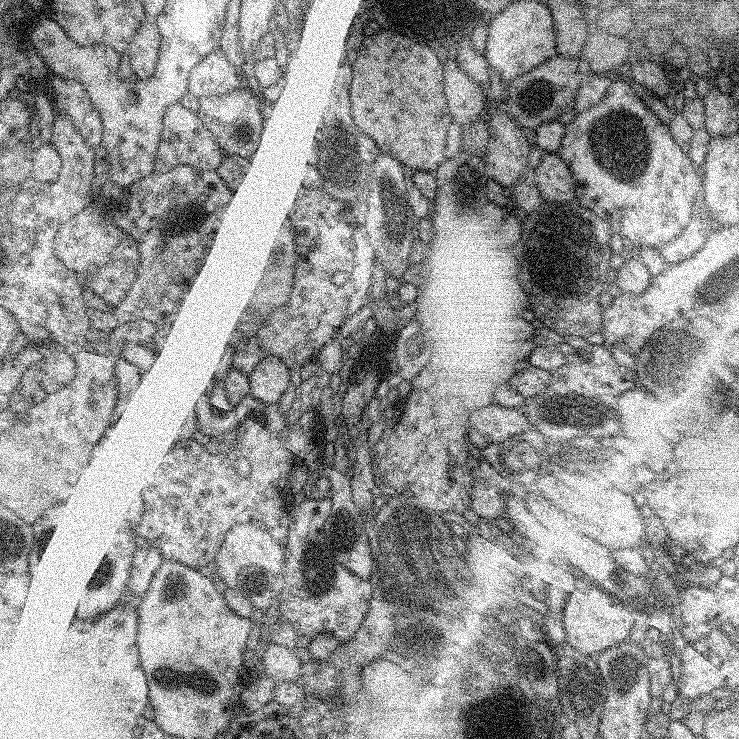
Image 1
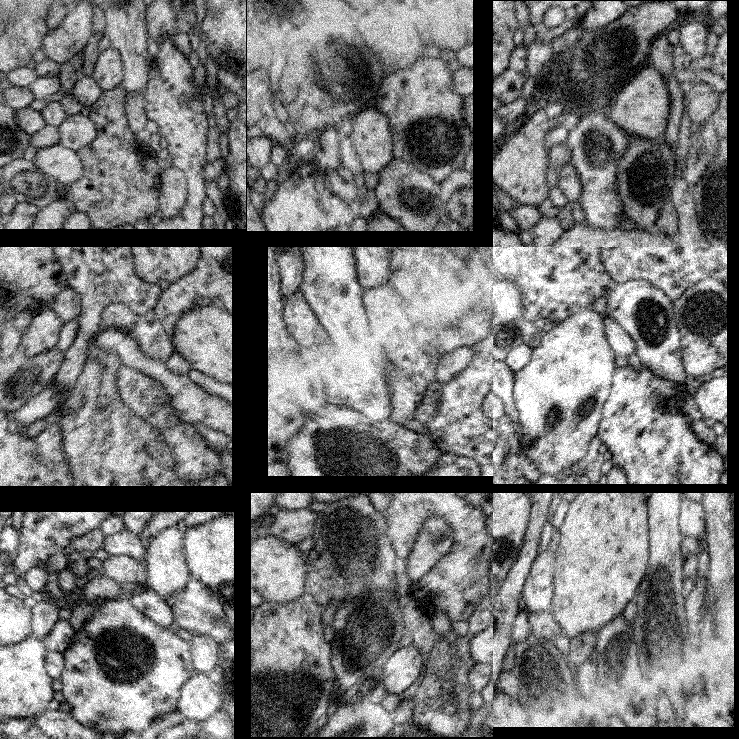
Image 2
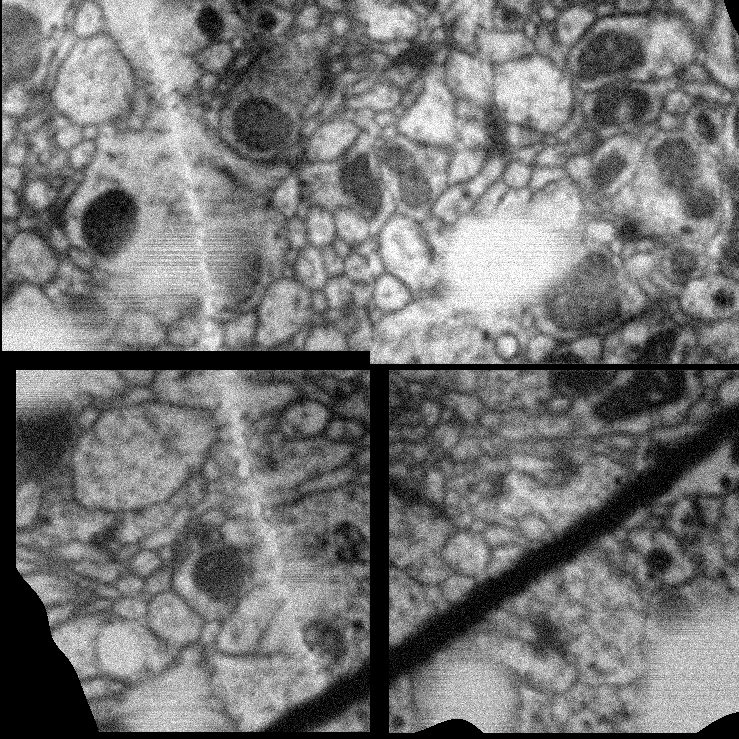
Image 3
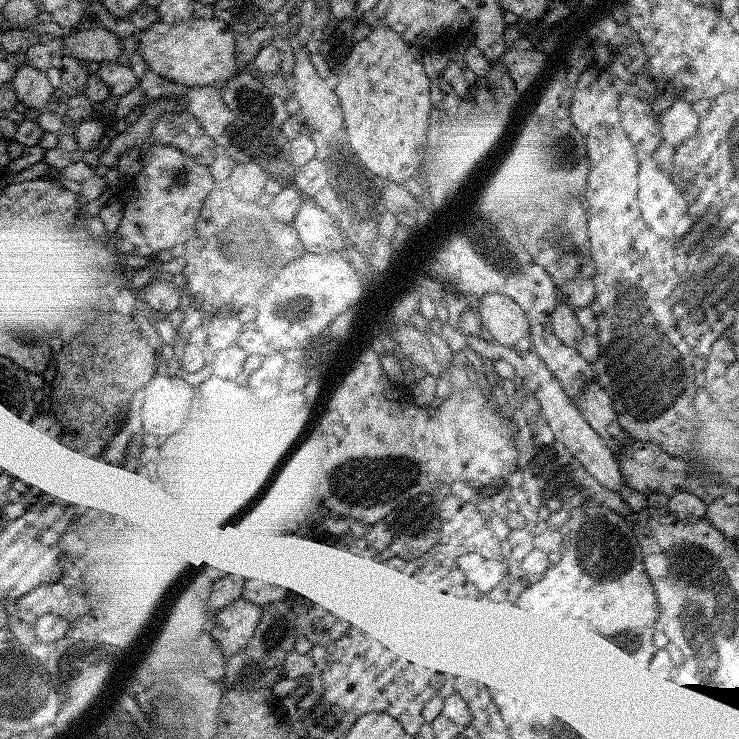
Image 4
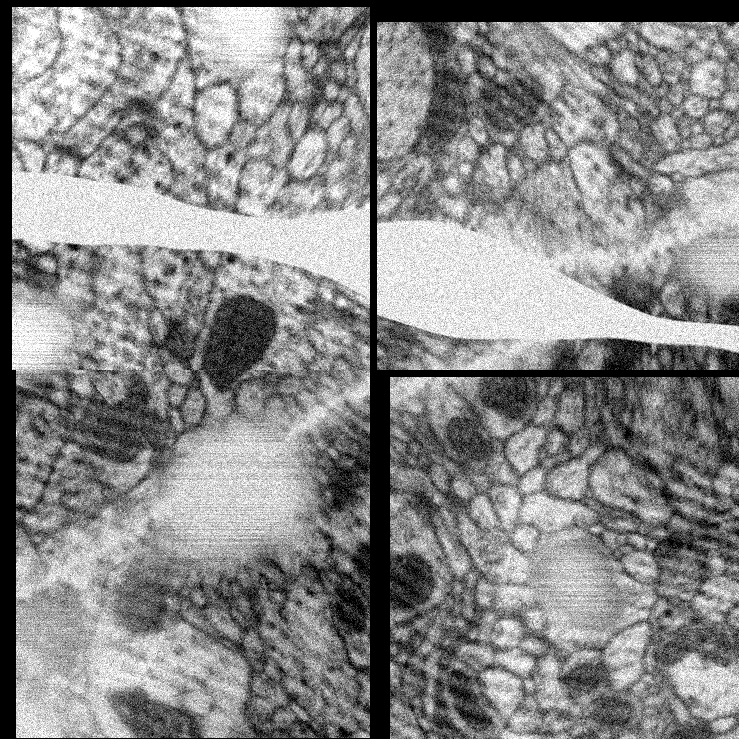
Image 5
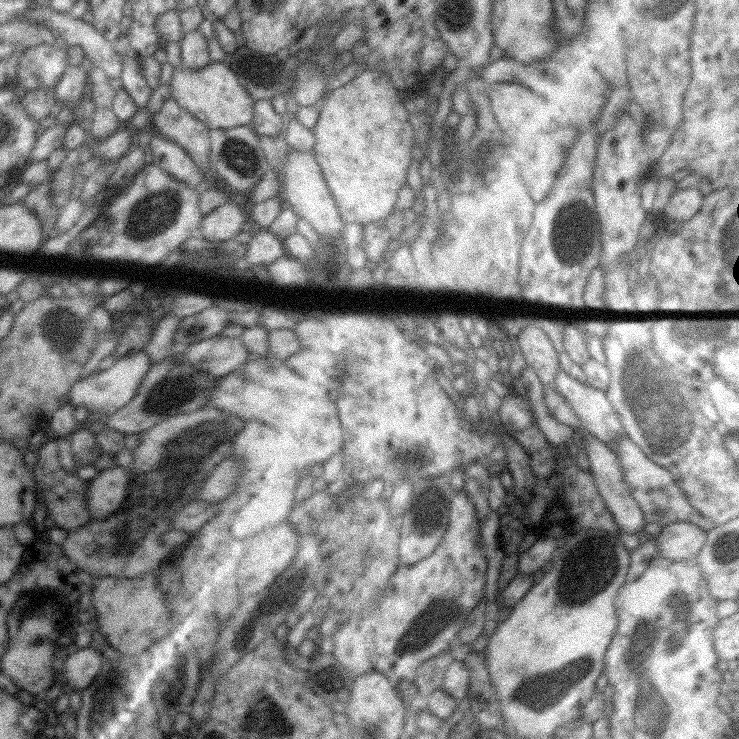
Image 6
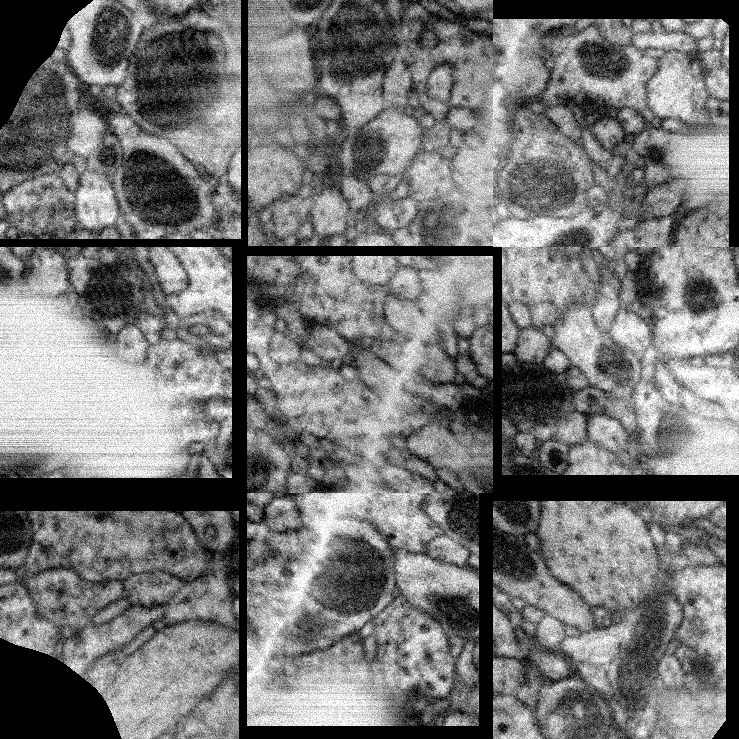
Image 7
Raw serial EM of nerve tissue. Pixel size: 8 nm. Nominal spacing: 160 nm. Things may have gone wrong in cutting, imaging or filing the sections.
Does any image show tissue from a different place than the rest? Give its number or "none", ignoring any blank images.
none

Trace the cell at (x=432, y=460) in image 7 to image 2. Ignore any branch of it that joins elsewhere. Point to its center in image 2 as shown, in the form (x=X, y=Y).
(x=160, y=21)

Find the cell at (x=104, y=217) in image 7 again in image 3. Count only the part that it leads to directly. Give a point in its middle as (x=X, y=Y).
(x=709, y=297)

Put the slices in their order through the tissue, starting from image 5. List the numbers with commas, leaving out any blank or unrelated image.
5, 4, 6, 3, 1, 2, 7

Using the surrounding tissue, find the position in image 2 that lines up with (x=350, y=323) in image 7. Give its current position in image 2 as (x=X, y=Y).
(x=114, y=151)

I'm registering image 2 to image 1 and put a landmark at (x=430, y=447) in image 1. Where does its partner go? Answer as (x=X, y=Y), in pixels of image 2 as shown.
(x=116, y=182)

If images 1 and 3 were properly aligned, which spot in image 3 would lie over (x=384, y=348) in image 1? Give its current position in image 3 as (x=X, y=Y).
(x=400, y=430)

